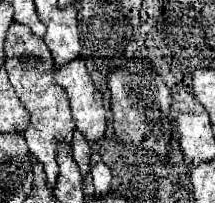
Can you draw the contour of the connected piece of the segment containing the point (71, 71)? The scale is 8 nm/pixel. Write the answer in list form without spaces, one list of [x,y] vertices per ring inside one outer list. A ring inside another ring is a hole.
[[[81,58],[71,60],[63,68],[53,70],[55,82],[63,86],[71,100],[73,120],[77,130],[87,138],[89,144],[103,138],[105,132],[105,108],[101,92],[95,88],[85,62]]]

